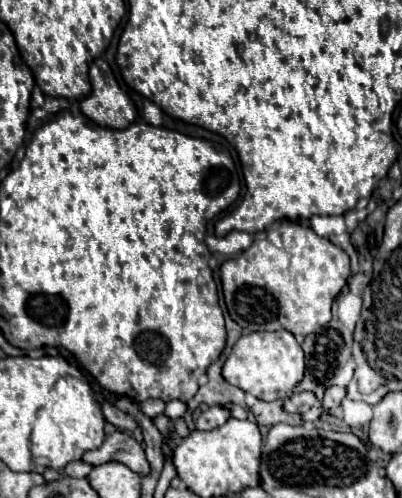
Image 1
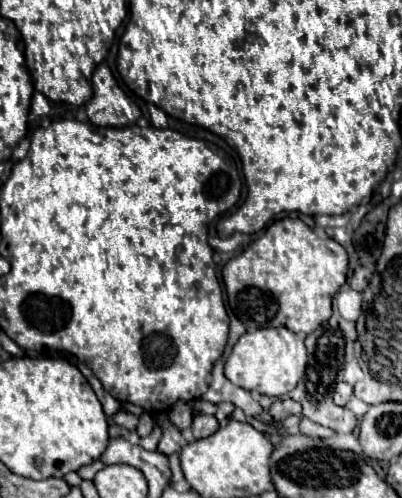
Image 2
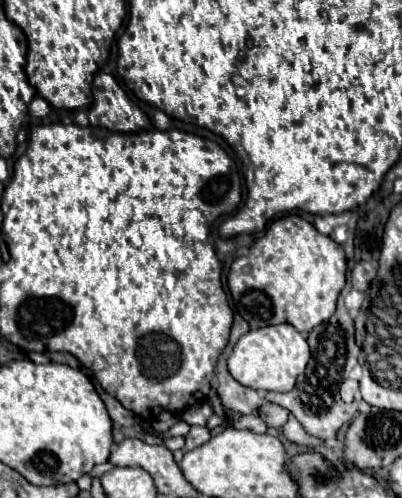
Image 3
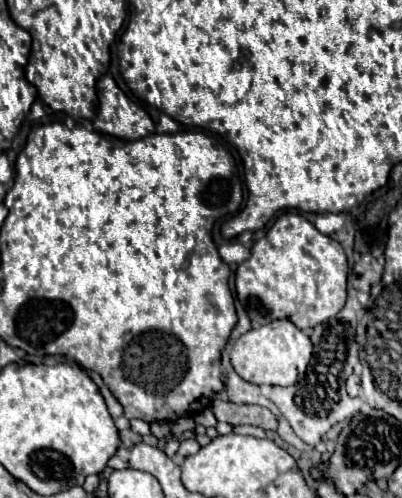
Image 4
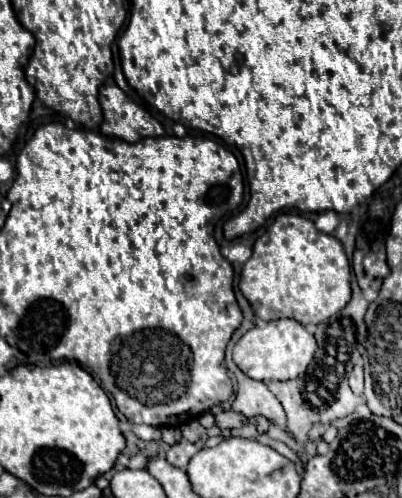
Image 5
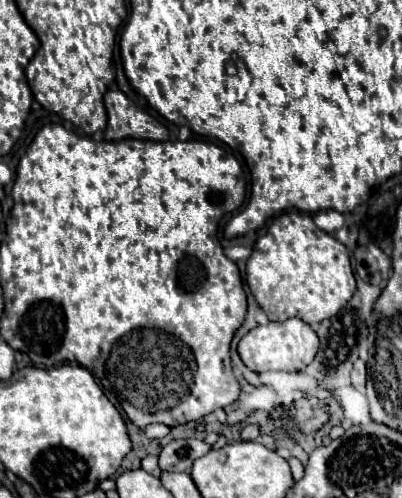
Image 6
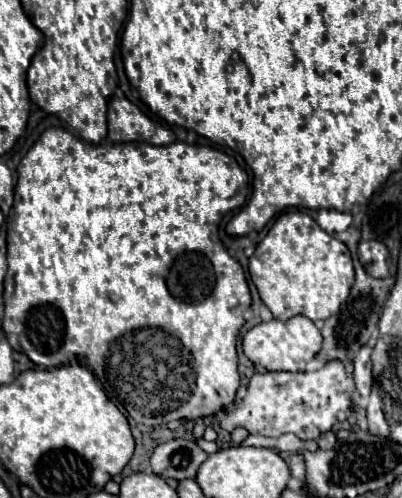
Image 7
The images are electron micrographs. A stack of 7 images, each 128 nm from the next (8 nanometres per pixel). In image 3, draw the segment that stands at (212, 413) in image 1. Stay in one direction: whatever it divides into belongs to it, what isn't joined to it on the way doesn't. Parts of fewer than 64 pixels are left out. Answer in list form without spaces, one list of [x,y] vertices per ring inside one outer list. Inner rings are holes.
[[[192,426],[186,436],[186,450],[192,450],[210,440],[210,430],[206,426]]]

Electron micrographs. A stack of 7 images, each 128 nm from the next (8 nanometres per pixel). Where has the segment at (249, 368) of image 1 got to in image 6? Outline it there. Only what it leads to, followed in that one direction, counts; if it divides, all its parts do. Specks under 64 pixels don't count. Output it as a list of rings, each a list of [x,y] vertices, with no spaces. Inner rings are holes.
[[[290,318],[284,322],[268,322],[264,326],[256,326],[238,342],[238,354],[240,354],[242,362],[252,372],[258,372],[258,374],[268,372],[268,370],[298,372],[314,360],[318,348],[320,348],[320,340],[318,340],[316,332],[300,318]]]

